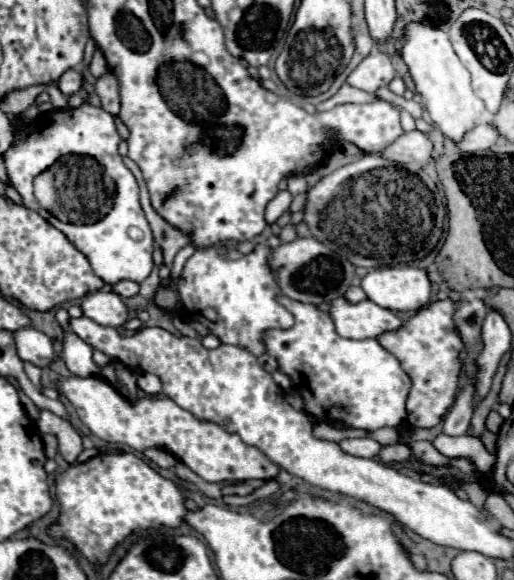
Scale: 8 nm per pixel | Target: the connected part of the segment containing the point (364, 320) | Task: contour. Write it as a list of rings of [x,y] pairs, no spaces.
[[[336,298],[328,308],[334,320],[336,332],[344,338],[376,338],[386,330],[400,328],[402,320],[394,312],[380,308],[372,300],[350,304],[344,298]]]

